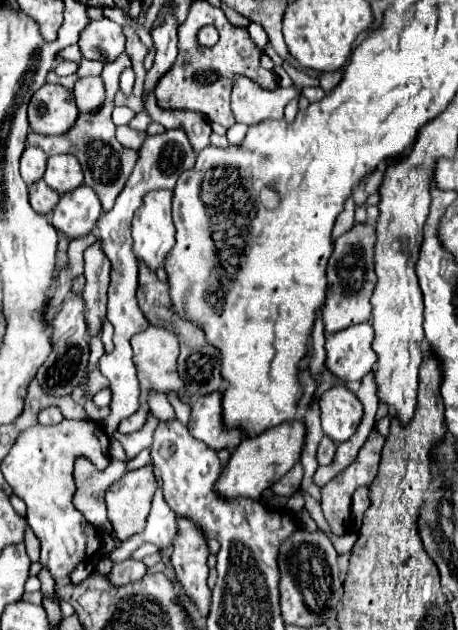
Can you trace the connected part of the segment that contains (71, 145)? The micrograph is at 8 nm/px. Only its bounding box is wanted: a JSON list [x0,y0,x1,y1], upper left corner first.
[28,54,138,212]

